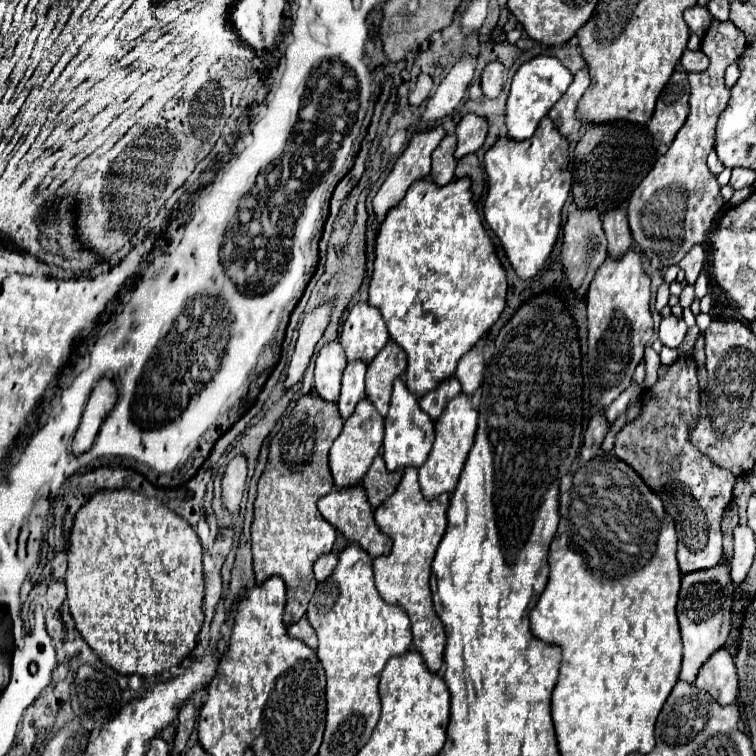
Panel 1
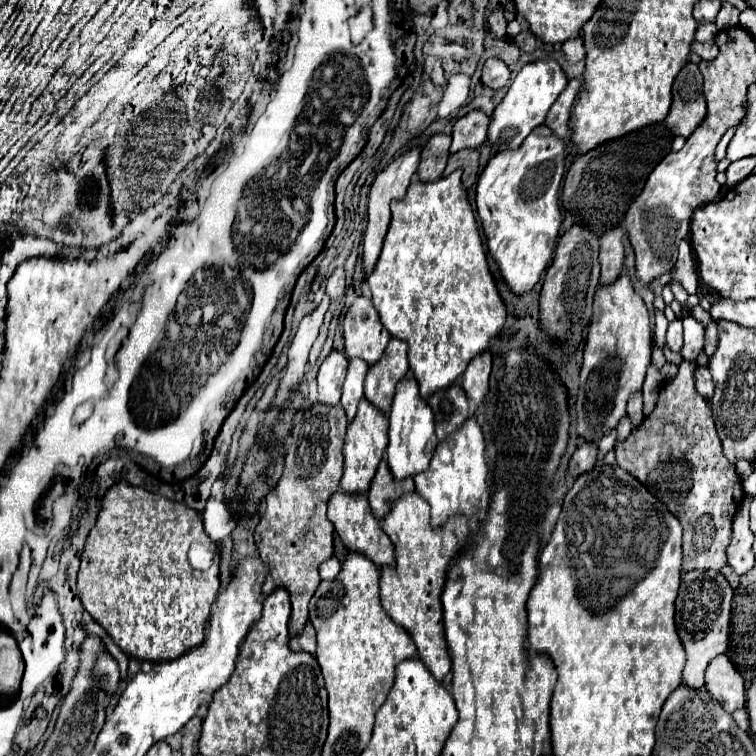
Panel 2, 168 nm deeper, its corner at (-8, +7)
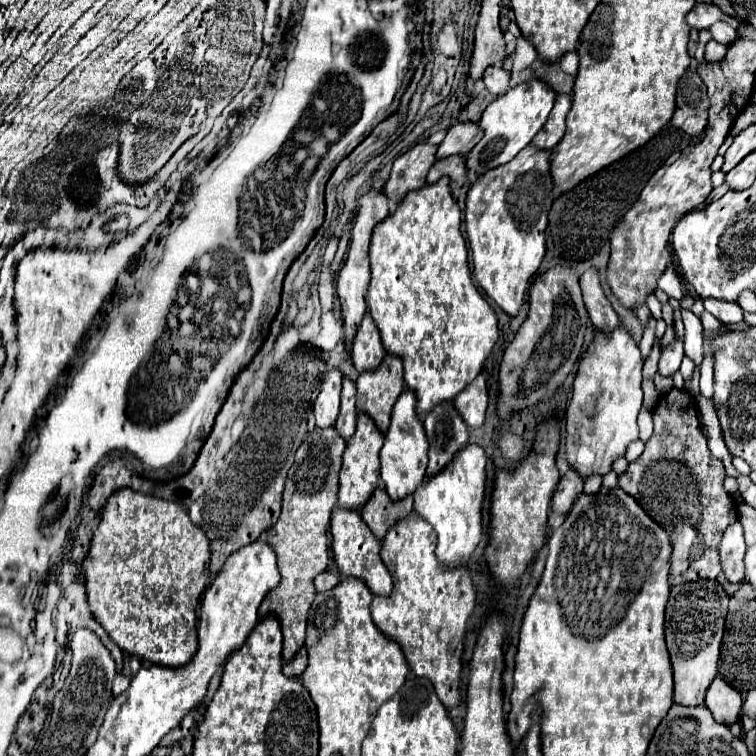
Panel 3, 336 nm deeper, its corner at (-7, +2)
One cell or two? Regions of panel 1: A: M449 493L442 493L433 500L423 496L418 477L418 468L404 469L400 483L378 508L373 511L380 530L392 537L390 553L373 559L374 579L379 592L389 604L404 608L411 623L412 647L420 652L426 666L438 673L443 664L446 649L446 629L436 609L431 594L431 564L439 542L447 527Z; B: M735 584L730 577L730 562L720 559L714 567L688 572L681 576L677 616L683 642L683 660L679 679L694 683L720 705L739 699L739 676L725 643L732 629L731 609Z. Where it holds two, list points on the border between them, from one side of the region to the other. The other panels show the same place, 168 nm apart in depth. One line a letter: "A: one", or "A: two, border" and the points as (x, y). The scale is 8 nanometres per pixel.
A: one
B: two, border (724, 647), (718, 648), (698, 668), (694, 682)

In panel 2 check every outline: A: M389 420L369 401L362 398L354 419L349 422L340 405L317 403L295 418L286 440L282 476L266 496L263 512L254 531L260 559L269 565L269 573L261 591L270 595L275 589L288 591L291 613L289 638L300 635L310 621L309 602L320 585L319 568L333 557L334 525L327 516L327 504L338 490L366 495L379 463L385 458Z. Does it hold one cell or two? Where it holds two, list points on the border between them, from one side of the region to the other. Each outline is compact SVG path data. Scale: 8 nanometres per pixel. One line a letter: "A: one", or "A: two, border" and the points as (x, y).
A: two, border (349, 422), (342, 443), (343, 464), (339, 480), (340, 488)

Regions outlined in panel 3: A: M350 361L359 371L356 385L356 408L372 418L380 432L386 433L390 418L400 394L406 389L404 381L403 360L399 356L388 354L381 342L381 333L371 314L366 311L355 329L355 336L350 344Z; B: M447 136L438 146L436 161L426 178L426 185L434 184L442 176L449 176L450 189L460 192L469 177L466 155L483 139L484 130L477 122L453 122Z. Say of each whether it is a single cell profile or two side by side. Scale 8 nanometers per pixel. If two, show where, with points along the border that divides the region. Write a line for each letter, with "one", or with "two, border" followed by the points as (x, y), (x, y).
A: two, border (386, 353), (373, 369), (359, 373)
B: two, border (465, 157), (454, 154), (436, 159)

